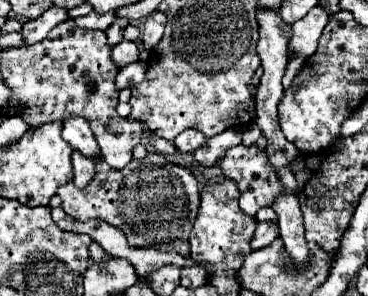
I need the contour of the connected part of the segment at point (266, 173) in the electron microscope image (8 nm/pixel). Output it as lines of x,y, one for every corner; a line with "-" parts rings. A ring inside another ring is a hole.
234,146
226,152
226,156
220,160
220,170
226,178
234,180
238,190
240,190
240,208
250,214
250,216
256,216
258,208
262,206
272,206
272,200
282,192
282,186
278,182
278,176
274,172
274,168
270,166
268,158
266,158
266,152
256,148
256,146

